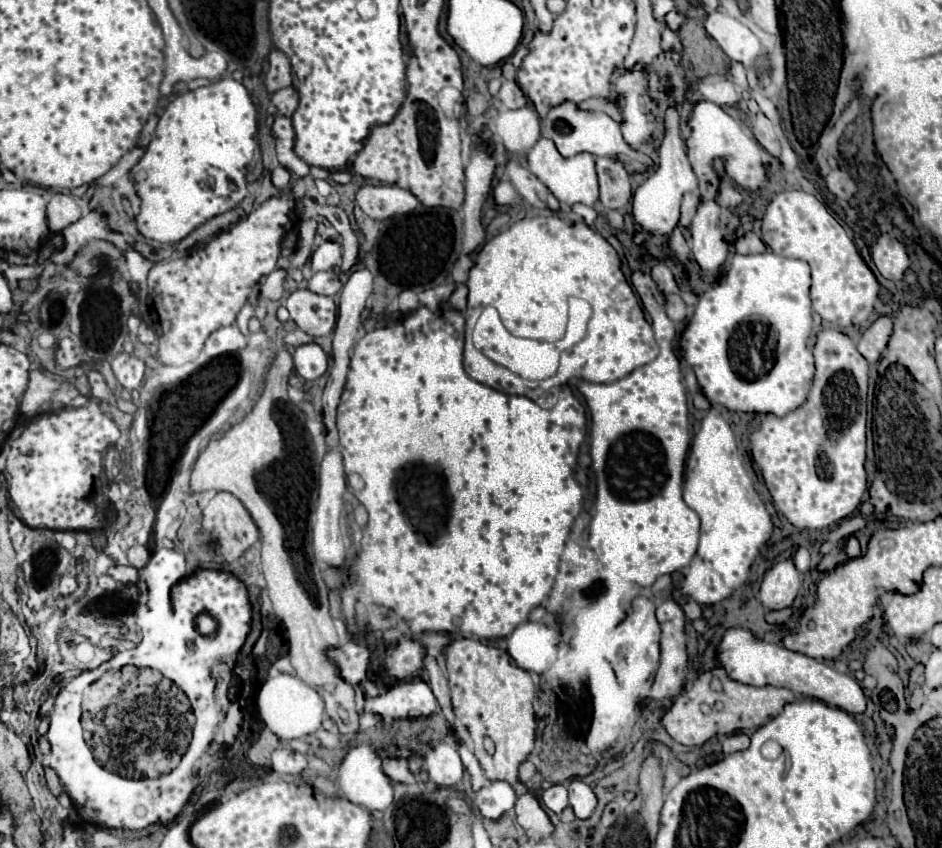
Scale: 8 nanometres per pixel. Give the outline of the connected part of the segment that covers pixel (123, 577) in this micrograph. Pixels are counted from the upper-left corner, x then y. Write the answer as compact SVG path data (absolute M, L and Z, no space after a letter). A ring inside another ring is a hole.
M114 565L108 569L108 575L112 575L116 581L120 583L128 583L128 585L134 585L138 581L138 569L132 567L132 565Z

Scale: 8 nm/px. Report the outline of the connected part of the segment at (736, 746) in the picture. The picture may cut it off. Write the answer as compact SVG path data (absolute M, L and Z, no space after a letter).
M738 733L738 735L730 735L724 739L722 743L722 753L728 755L728 753L736 753L736 751L744 751L746 747L750 745L750 737L744 735L744 733Z

